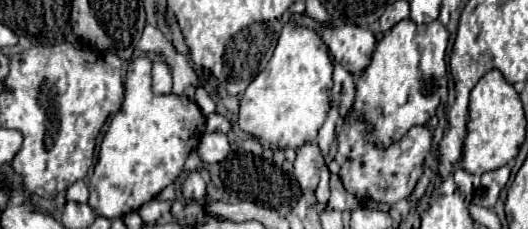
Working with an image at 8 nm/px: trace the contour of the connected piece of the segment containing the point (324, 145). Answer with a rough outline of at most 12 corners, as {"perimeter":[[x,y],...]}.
{"perimeter":[[333,105],[327,121],[319,129],[317,145],[327,159],[329,147],[335,139],[335,121],[339,119]]}

